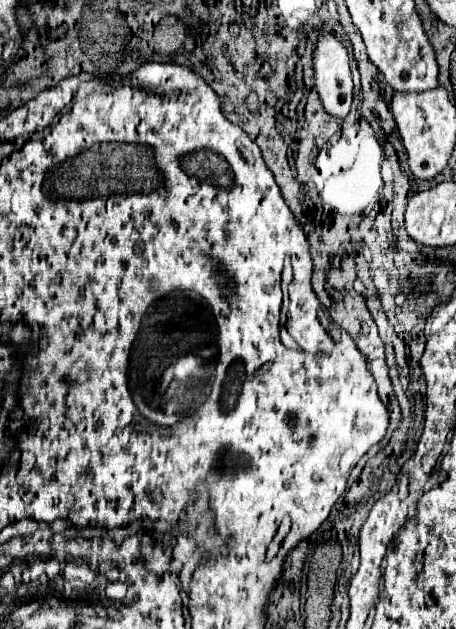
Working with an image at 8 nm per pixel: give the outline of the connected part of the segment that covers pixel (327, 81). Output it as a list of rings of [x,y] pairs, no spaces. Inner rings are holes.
[[[321,31],[315,49],[315,85],[325,111],[333,117],[345,117],[353,103],[353,79],[349,55],[335,35]]]

